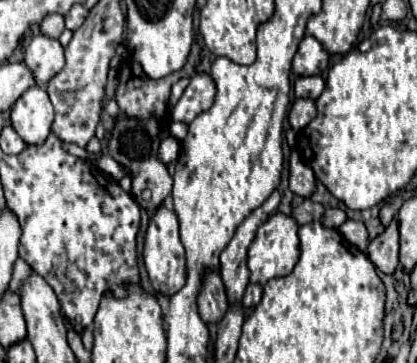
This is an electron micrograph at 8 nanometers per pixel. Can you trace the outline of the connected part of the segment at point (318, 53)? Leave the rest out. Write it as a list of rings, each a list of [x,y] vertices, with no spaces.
[[[305,35],[293,59],[295,75],[321,75],[327,67],[329,67],[329,53],[325,51],[325,47],[313,35]]]

